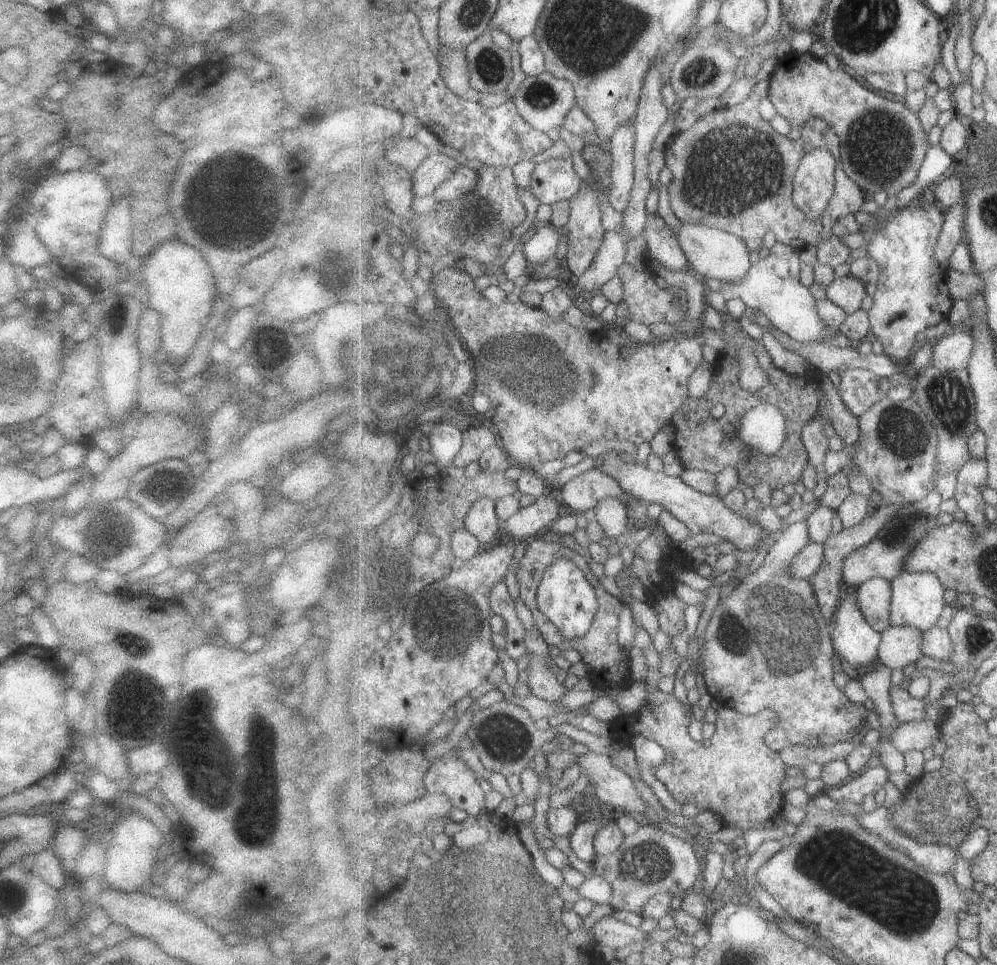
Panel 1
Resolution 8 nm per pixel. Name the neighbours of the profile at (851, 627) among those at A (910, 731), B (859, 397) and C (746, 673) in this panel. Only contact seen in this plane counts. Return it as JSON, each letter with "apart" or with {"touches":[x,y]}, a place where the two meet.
{"A":"apart","B":"apart","C":{"touches":[833,639]}}

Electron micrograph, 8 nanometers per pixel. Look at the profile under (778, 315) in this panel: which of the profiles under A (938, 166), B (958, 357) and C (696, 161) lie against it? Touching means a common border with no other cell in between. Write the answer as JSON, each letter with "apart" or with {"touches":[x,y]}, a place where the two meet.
{"A":"apart","B":"apart","C":{"touches":[789,245]}}

